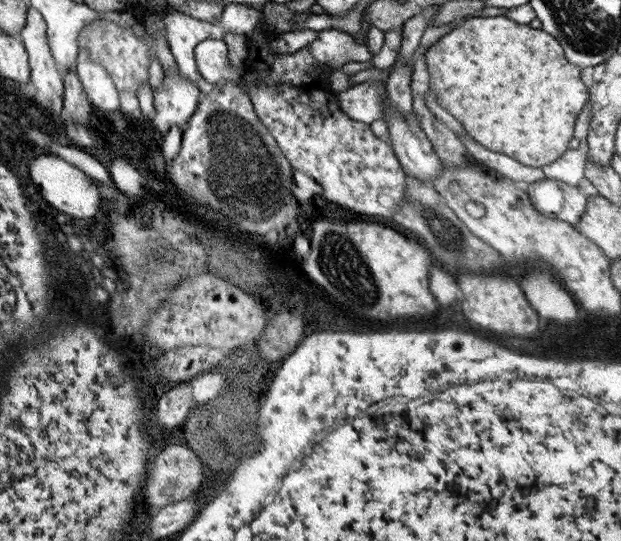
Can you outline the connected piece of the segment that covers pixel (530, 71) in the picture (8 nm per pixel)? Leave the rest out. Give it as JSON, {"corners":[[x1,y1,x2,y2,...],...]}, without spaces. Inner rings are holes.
{"corners":[[467,16,464,20,455,20,456,24,453,29,443,35,440,40,437,40,427,50,425,63,427,64,427,71,429,72,429,91,436,93,436,100,441,107,447,109,451,115,455,115,459,124,472,139,477,143,483,145,491,151,497,153,504,153,513,157,529,167,543,167,552,161,555,161,565,151,569,151,567,143,574,136,574,127,577,116,582,113,585,104,588,102,589,92,587,86,581,81,582,68,570,64,564,56,561,44,550,33,542,29,535,29,529,24,521,24,514,22,505,16,483,17,483,16]]}

